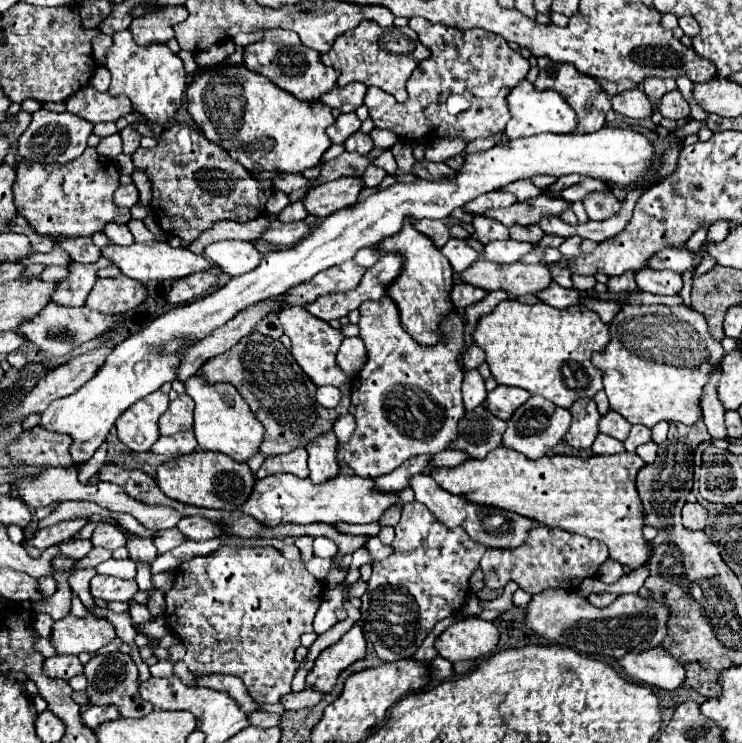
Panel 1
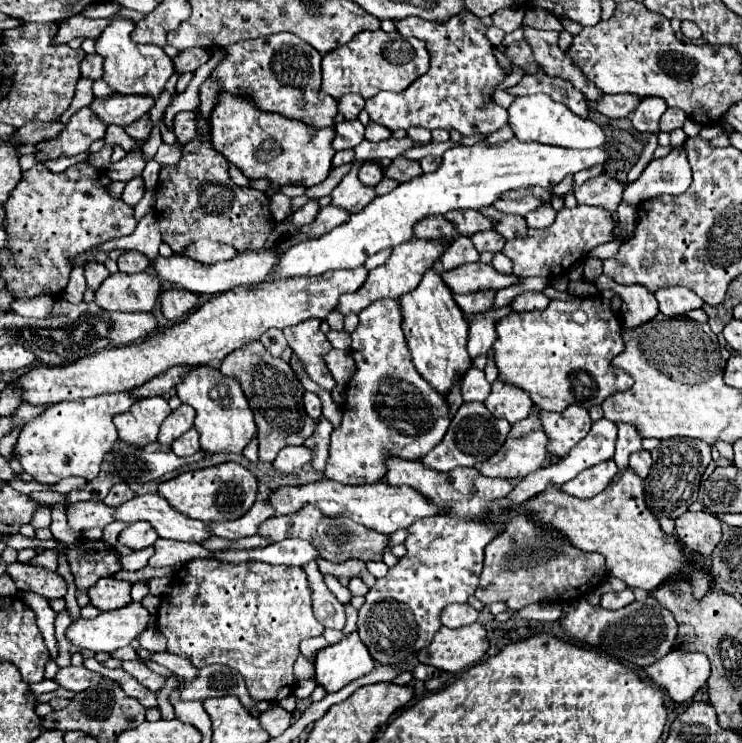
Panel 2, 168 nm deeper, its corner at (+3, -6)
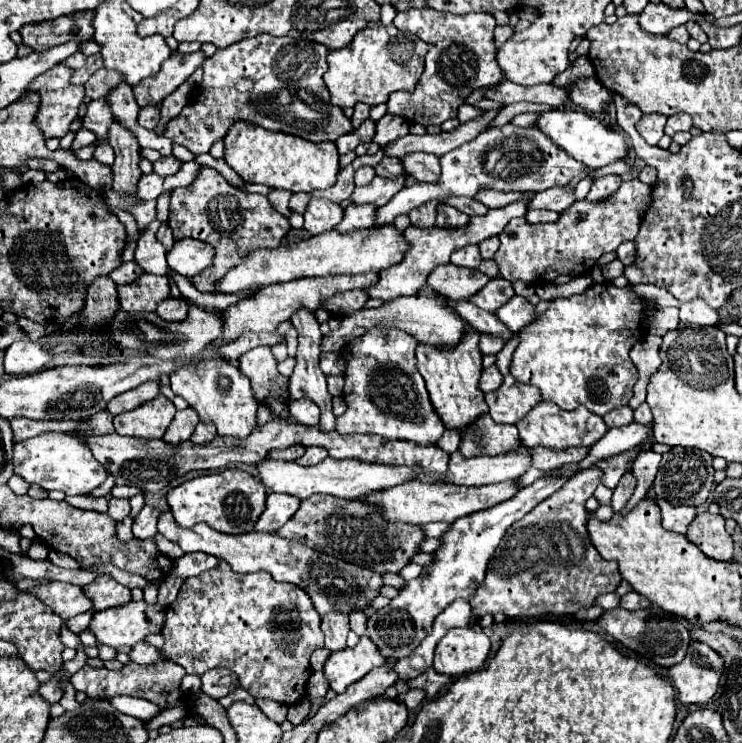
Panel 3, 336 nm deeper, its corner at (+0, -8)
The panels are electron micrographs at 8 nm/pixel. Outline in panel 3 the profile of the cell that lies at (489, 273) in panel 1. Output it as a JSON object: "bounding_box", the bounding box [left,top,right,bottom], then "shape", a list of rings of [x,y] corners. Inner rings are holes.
{"bounding_box":[428,264,490,302],"shape":[[[444,264],[444,266],[434,268],[428,278],[428,286],[436,294],[440,294],[452,302],[468,300],[478,290],[482,290],[488,282],[490,282],[490,278],[484,276],[480,270],[466,270],[466,268],[454,266],[454,264]]]}

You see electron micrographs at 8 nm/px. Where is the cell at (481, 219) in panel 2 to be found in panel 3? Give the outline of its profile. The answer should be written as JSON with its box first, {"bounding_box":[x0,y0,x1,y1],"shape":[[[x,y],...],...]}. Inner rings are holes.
{"bounding_box":[436,204,468,228],"shape":[[[444,204],[438,206],[436,220],[438,220],[440,228],[464,228],[468,224],[466,214],[462,214],[460,210],[456,210],[452,206],[444,206]]]}

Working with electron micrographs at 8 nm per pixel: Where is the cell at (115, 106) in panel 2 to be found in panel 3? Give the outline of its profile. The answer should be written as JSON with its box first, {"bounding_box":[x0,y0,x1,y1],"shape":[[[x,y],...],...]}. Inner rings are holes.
{"bounding_box":[134,52,206,108],"shape":[[[172,52],[170,58],[162,64],[162,70],[154,78],[146,78],[142,86],[134,86],[134,96],[140,108],[144,106],[156,106],[162,102],[168,94],[172,94],[182,82],[186,82],[196,68],[204,64],[206,56],[204,52],[194,54],[180,54]]]}

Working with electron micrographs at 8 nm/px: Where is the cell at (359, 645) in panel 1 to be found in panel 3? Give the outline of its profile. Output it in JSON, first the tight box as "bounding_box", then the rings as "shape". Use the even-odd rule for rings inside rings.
{"bounding_box":[324,636,386,694],"shape":[[[362,636],[354,648],[332,652],[324,664],[324,674],[330,682],[330,688],[340,694],[350,684],[366,676],[372,668],[378,668],[382,664],[386,664],[386,658],[378,654],[378,648],[374,642],[370,642],[370,638]]]}

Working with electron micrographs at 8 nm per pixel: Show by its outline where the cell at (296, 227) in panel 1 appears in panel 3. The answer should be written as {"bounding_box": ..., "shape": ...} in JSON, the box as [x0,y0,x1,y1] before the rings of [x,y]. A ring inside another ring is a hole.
{"bounding_box":[336,204,378,234],"shape":[[[348,204],[346,208],[346,216],[344,220],[338,224],[336,230],[340,230],[340,234],[358,230],[358,228],[370,228],[376,222],[376,210],[378,206],[370,206],[370,204]]]}

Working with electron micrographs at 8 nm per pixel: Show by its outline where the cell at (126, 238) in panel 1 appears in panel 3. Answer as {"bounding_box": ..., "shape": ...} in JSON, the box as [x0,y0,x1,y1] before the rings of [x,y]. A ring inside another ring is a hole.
{"bounding_box":[110,262,142,284],"shape":[[[124,262],[122,266],[118,266],[116,270],[110,272],[110,278],[116,282],[116,284],[130,284],[134,282],[136,278],[142,276],[142,268],[136,264],[136,262]]]}

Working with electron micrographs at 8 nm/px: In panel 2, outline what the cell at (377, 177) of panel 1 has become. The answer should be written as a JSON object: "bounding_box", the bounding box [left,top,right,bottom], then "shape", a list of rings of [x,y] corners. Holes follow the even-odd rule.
{"bounding_box":[359,164,383,186],"shape":[[[363,164],[359,168],[359,180],[365,184],[365,186],[377,186],[383,178],[383,170],[377,166],[377,164]]]}

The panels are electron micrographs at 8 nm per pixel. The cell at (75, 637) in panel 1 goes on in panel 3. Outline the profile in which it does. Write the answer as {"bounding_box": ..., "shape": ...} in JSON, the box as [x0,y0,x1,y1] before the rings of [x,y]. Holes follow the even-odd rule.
{"bounding_box":[90,600,164,648],"shape":[[[142,600],[96,612],[90,622],[90,630],[100,644],[118,648],[134,646],[136,642],[142,642],[148,634],[160,632],[164,622],[164,608]]]}

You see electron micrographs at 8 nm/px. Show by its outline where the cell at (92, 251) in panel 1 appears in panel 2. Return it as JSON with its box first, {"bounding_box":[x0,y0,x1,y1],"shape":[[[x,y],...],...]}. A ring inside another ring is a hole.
{"bounding_box":[83,260,109,290],"shape":[[[89,260],[89,262],[85,262],[83,264],[83,268],[85,268],[85,278],[87,278],[87,286],[89,288],[93,288],[93,290],[97,290],[97,286],[109,276],[109,272],[107,272],[107,268],[103,266],[103,262],[95,262],[95,260]]]}

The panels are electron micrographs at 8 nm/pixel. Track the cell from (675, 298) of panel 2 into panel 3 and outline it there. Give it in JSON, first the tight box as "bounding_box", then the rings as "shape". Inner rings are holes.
{"bounding_box":[680,300,720,326],"shape":[[[692,300],[680,306],[680,320],[684,324],[694,324],[694,326],[716,326],[720,316],[706,302]]]}

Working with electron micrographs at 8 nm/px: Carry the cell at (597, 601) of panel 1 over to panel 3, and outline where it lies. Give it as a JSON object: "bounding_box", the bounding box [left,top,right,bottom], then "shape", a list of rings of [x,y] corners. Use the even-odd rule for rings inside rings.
{"bounding_box":[620,592,650,610],"shape":[[[630,592],[630,594],[622,596],[622,602],[620,602],[620,608],[626,608],[626,610],[640,610],[640,608],[648,608],[648,606],[650,606],[650,600],[638,592]]]}

